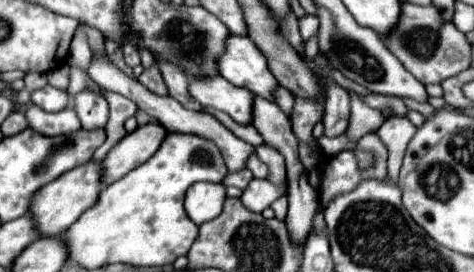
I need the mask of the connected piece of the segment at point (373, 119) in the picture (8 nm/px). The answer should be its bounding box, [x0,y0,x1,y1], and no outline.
[345,89,386,142]

